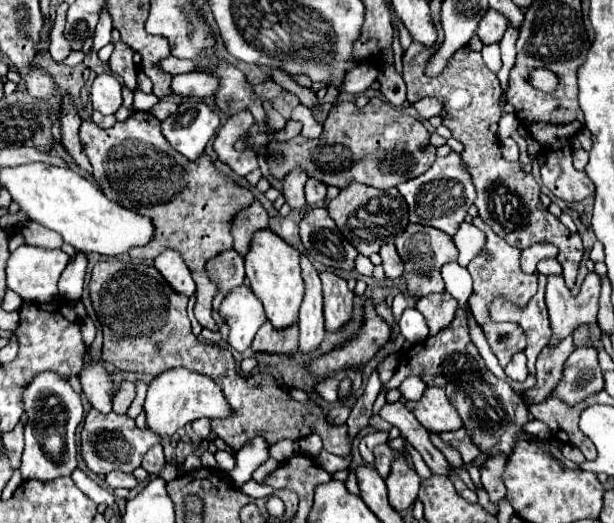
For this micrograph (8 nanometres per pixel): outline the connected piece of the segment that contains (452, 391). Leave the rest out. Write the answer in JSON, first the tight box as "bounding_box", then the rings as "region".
{"bounding_box":[387,306,529,458],"region":[[[469,306],[457,308],[453,322],[445,326],[439,334],[429,336],[425,342],[407,348],[401,354],[399,366],[393,378],[387,382],[387,388],[399,388],[399,384],[411,374],[419,376],[427,386],[443,388],[449,402],[463,418],[471,442],[479,446],[481,454],[487,458],[495,458],[499,454],[509,458],[509,454],[515,450],[515,444],[519,442],[519,434],[525,434],[523,426],[529,422],[529,410],[527,406],[523,406],[523,398],[519,398],[519,394],[513,392],[507,382],[499,380],[485,366],[485,360],[481,358],[469,334],[469,314]]]}

